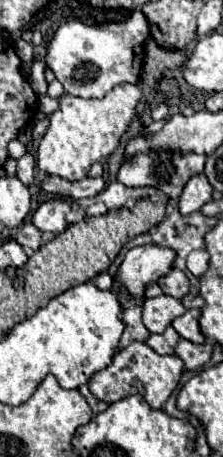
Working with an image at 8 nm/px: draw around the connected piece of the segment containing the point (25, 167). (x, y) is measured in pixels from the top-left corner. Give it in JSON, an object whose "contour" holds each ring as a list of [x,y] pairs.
{"contour":[[[25,153],[21,159],[17,159],[17,177],[25,183],[33,183],[33,167],[35,167],[35,157],[31,153]]]}

